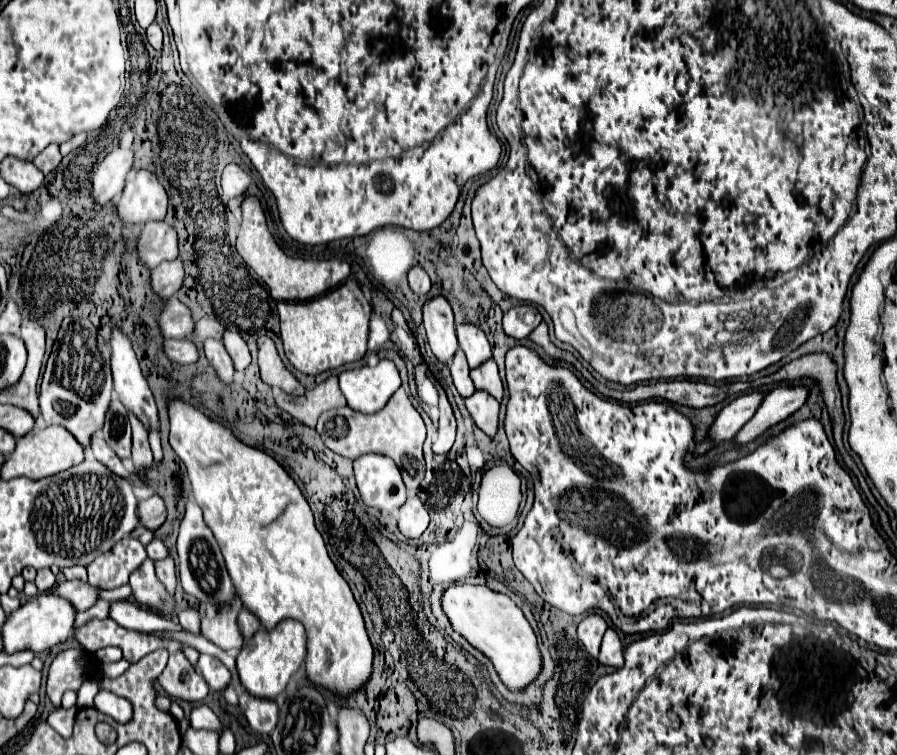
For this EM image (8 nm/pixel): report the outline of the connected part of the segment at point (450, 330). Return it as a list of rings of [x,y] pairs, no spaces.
[[[436,296],[426,302],[424,328],[432,354],[438,358],[438,362],[448,364],[458,350],[458,340],[454,332],[454,314],[444,296]]]

